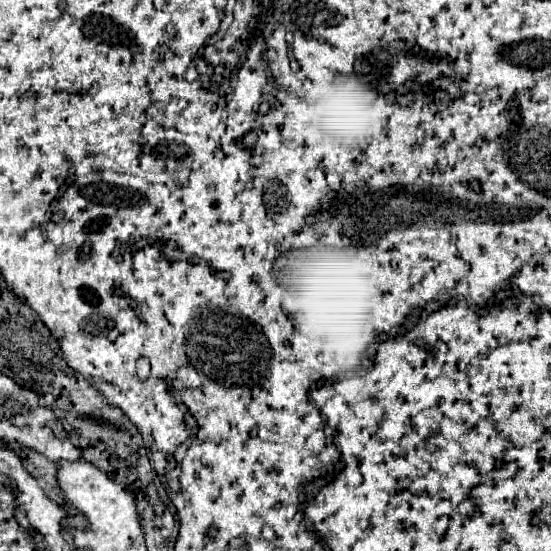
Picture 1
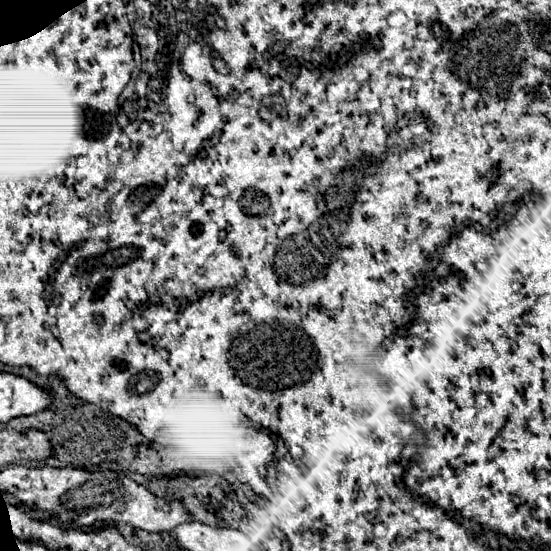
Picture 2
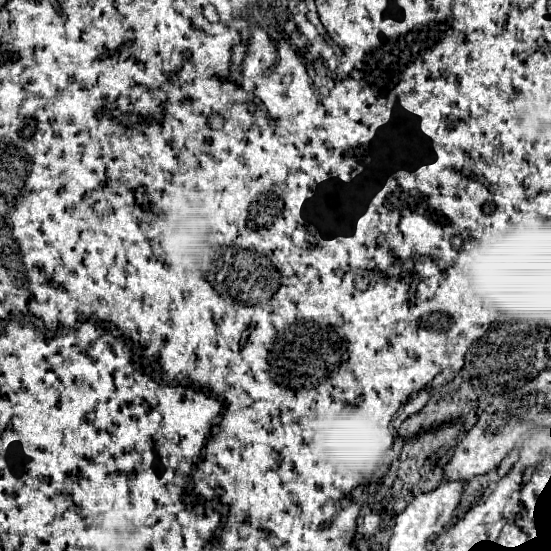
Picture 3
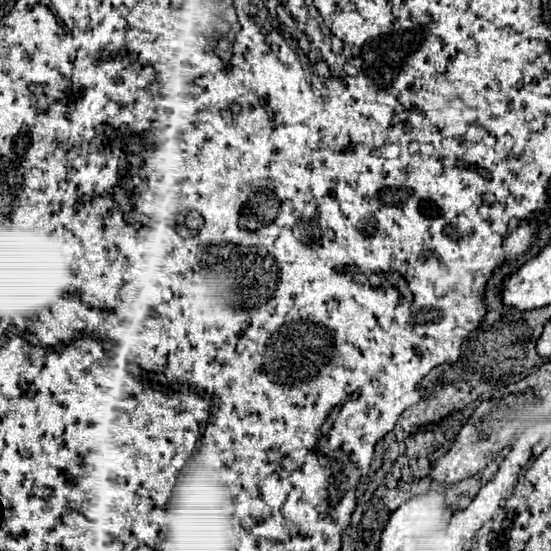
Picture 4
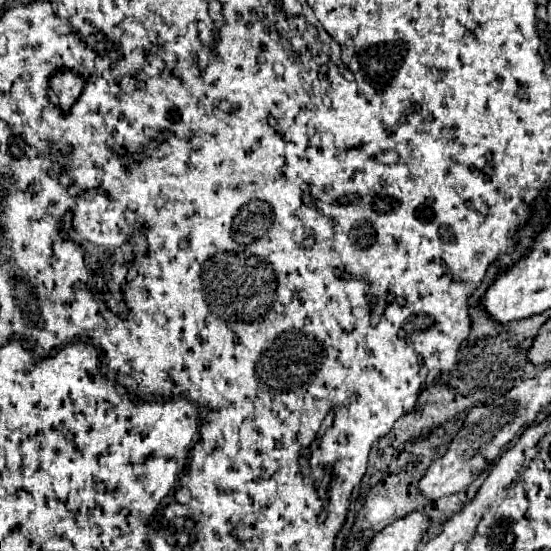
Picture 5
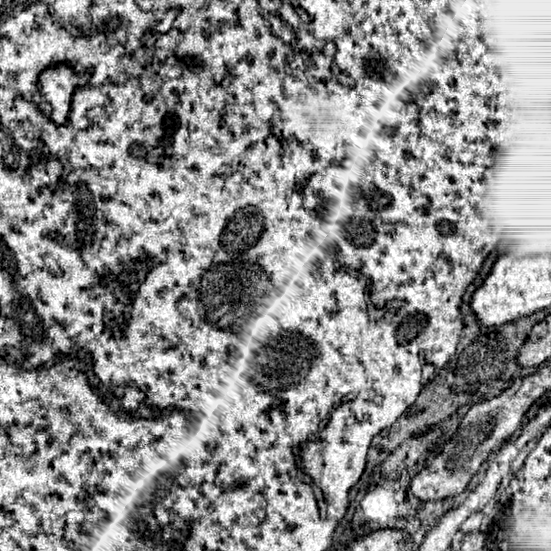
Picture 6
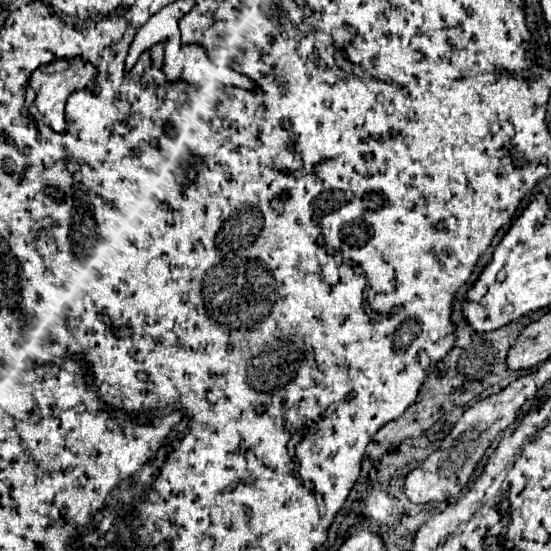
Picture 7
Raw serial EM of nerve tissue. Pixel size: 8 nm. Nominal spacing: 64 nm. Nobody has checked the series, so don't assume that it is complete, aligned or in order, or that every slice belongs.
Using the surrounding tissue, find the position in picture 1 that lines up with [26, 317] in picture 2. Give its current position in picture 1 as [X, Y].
[25, 216]

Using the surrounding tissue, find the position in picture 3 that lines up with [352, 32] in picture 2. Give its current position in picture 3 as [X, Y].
[113, 86]

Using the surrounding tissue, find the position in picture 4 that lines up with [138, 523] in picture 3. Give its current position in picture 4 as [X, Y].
[139, 517]

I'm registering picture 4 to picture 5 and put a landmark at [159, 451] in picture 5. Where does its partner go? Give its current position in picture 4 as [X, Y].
[160, 445]

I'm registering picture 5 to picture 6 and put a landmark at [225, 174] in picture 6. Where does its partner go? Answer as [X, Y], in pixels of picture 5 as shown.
[227, 170]

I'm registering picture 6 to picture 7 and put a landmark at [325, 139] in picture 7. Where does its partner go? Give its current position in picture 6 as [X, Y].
[320, 148]

